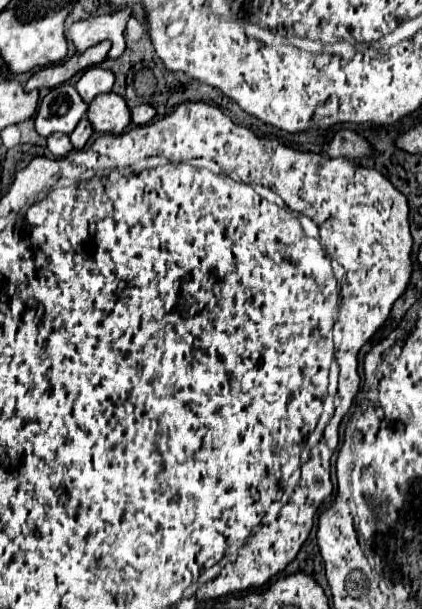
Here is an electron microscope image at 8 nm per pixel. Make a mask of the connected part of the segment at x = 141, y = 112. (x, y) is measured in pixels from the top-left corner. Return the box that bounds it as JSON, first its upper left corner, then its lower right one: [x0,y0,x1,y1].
[131,104,155,126]

